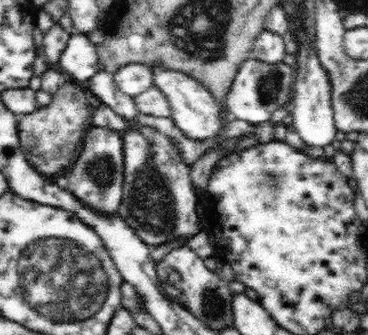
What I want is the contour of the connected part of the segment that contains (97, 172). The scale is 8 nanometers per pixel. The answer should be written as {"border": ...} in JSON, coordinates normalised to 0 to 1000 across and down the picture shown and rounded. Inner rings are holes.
{"border":[[[247,376],[228,400],[228,442],[182,519],[185,567],[212,594],[283,639],[321,639],[337,543],[337,427],[332,394]]]}

